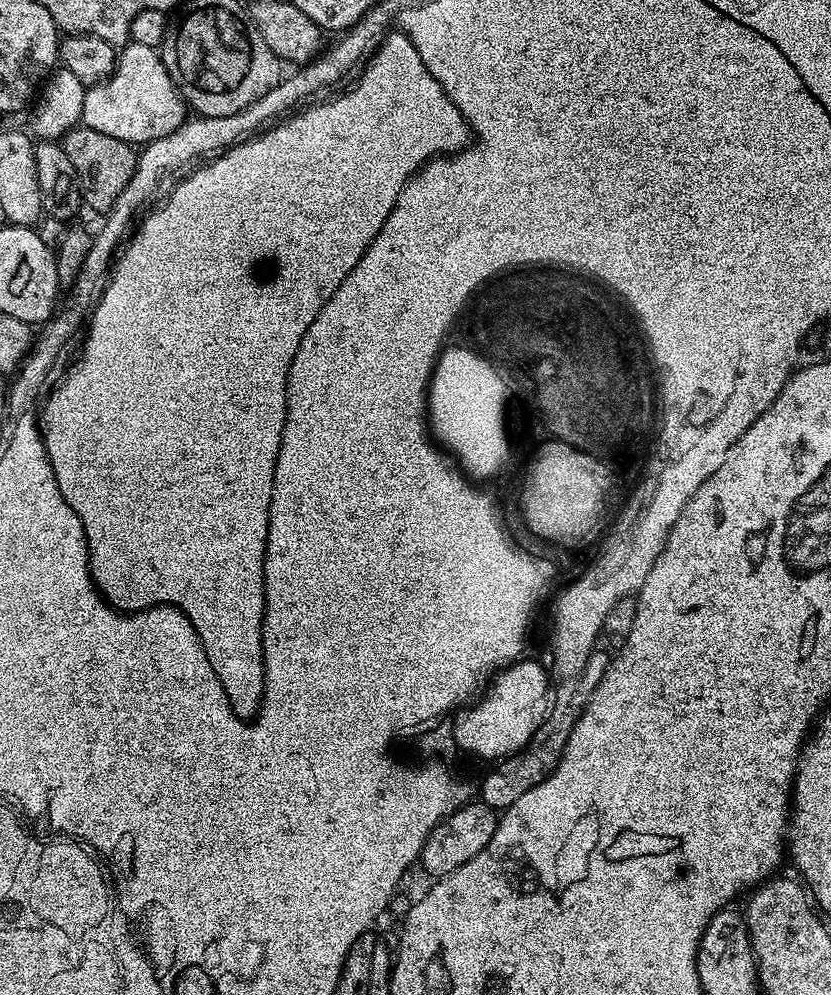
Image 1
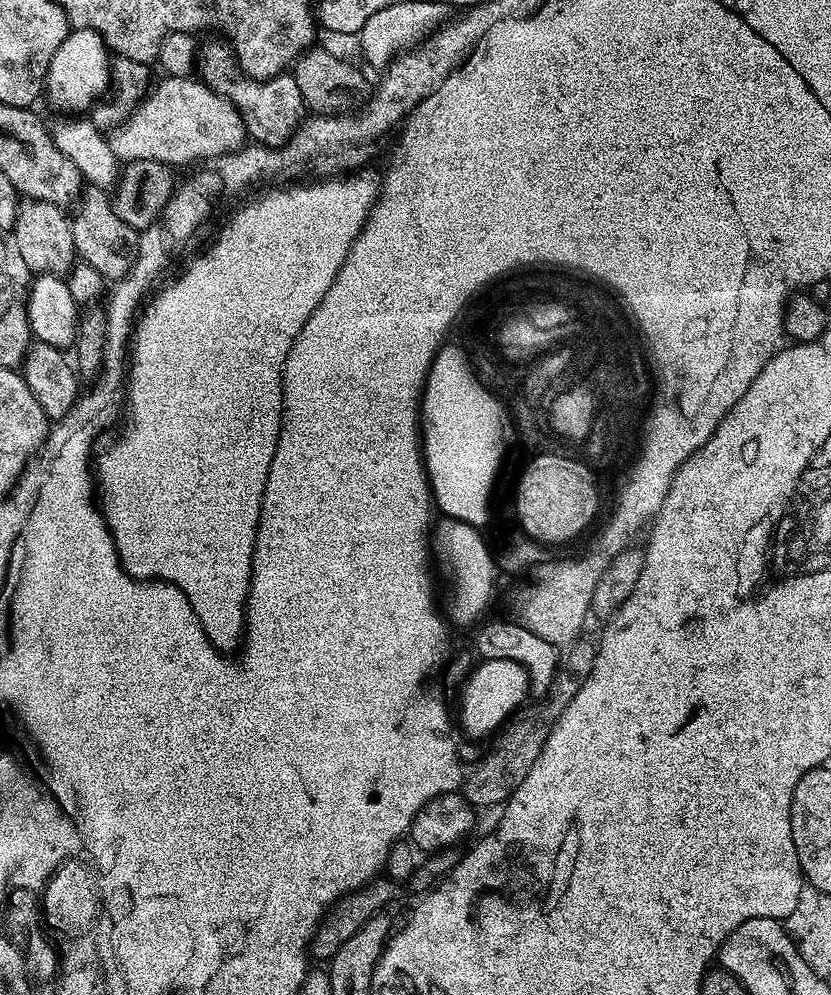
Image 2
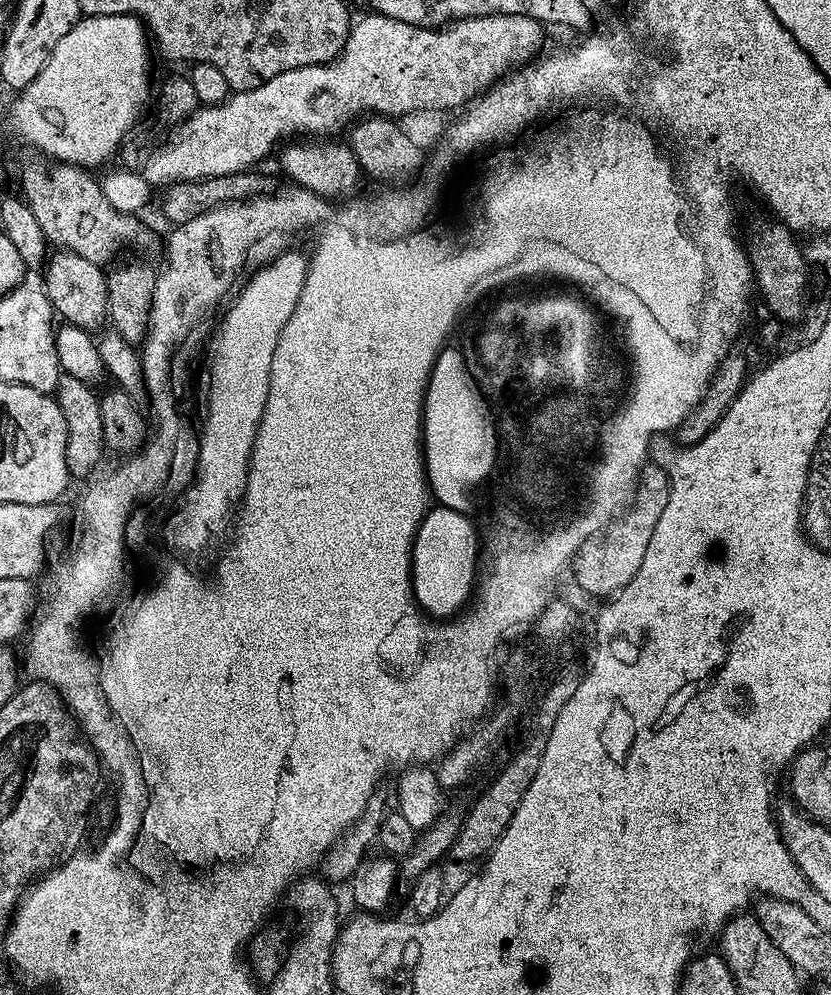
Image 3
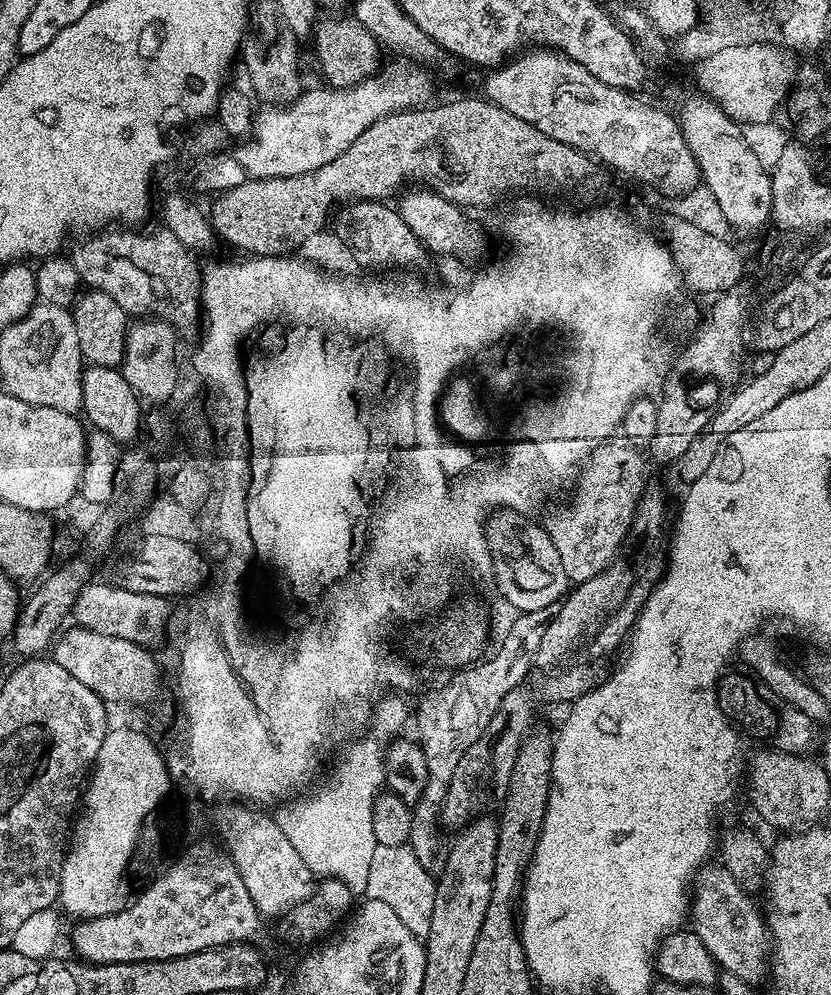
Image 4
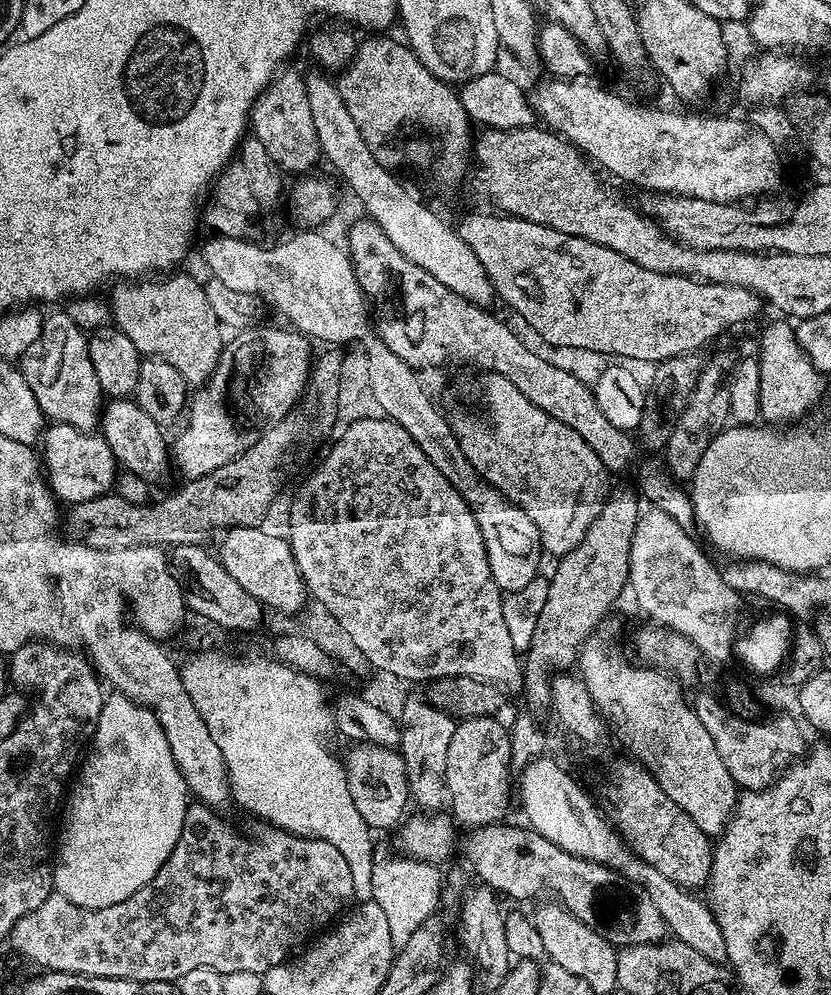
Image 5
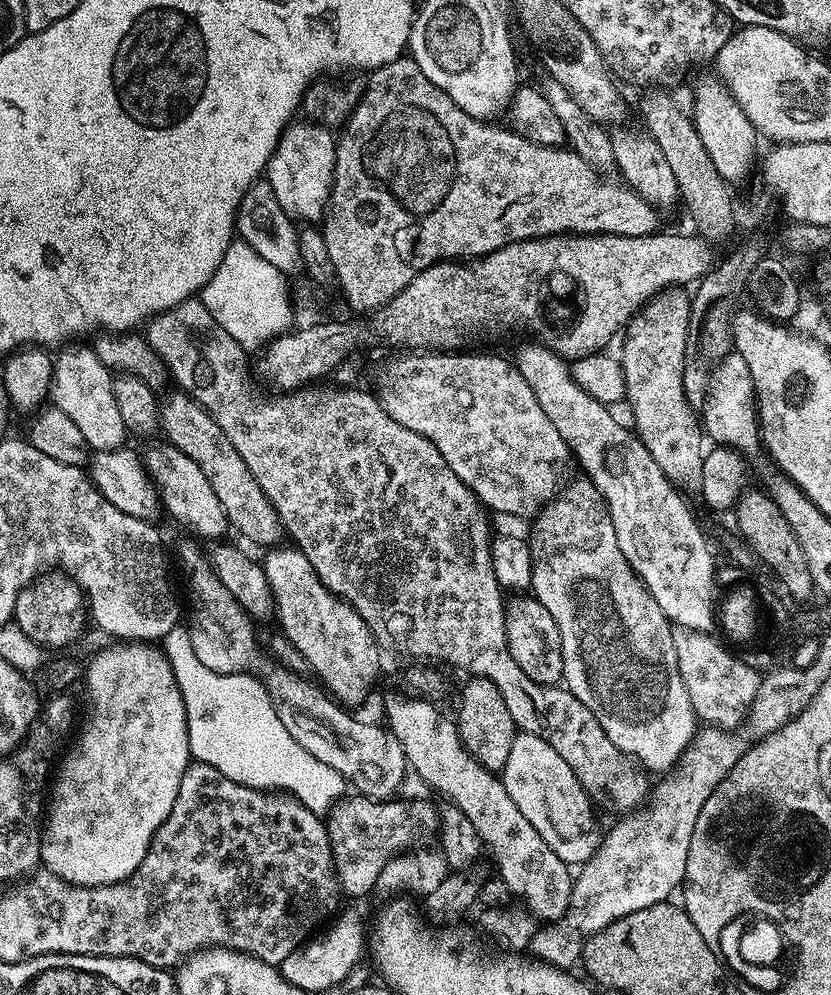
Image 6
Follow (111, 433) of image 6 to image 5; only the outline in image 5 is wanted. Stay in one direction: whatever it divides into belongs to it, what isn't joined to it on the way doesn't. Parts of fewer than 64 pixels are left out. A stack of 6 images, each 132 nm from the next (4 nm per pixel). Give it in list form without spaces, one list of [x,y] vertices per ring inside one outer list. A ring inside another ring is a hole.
[[[49,311],[45,315],[38,347],[26,349],[18,367],[49,421],[69,424],[83,432],[93,431],[97,427],[102,411],[102,393],[94,366],[90,366],[88,336],[64,311]]]

